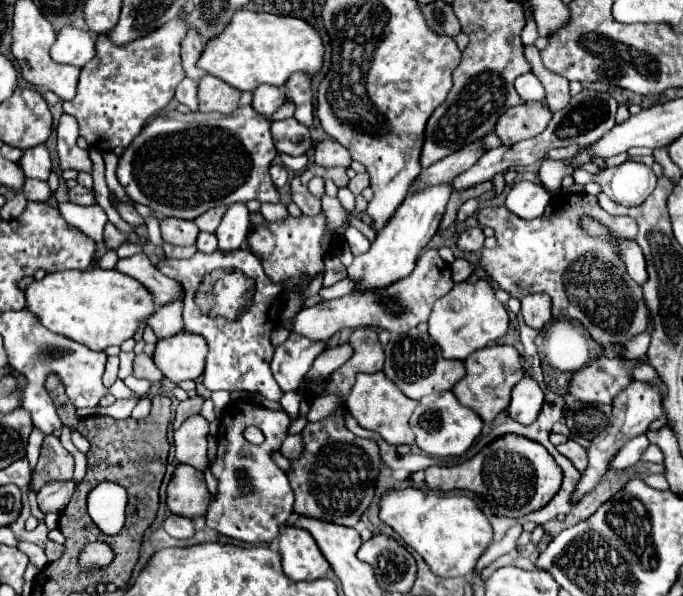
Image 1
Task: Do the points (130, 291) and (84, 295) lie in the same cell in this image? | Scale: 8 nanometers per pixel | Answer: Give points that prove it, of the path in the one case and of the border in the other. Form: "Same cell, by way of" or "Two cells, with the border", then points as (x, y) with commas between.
Same cell, by way of (107, 294)

